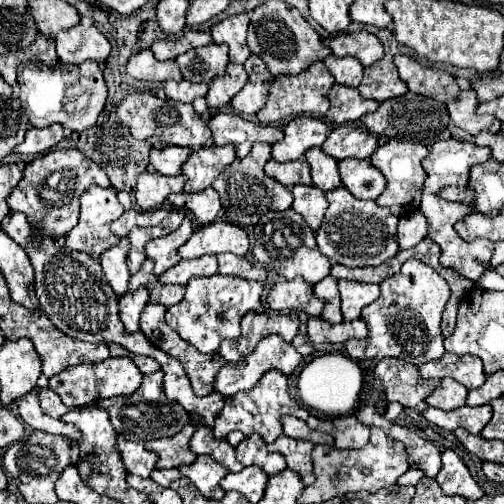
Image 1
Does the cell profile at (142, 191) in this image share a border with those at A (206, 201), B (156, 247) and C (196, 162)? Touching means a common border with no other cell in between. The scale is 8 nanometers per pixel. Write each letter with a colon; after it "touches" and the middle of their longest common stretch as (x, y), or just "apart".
A: touches (173, 193)
B: apart
C: touches (185, 181)

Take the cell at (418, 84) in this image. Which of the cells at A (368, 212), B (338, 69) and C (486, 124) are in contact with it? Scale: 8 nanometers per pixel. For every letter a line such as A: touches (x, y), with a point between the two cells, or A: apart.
A: apart
B: apart
C: touches (454, 98)

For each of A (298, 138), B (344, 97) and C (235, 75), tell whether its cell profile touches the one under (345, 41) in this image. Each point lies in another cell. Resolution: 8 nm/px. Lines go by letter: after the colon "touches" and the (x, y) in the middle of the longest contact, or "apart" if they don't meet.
A: apart
B: apart
C: apart

